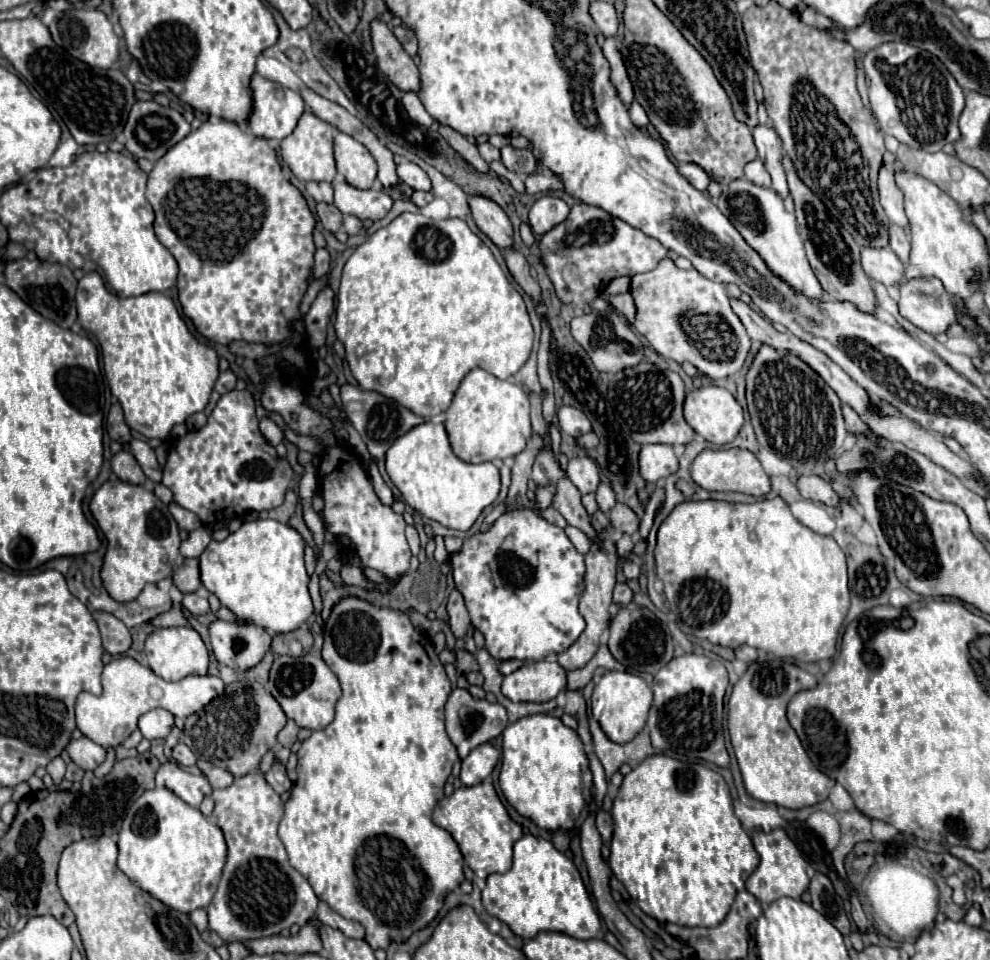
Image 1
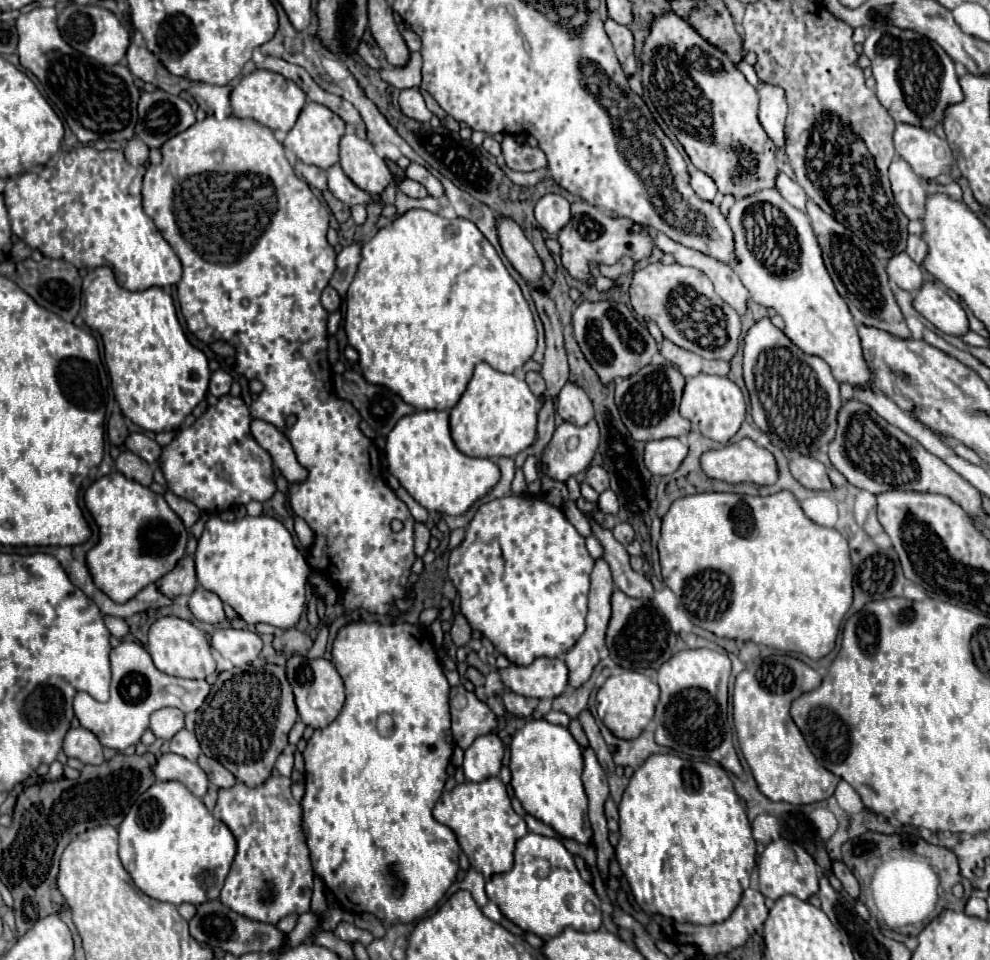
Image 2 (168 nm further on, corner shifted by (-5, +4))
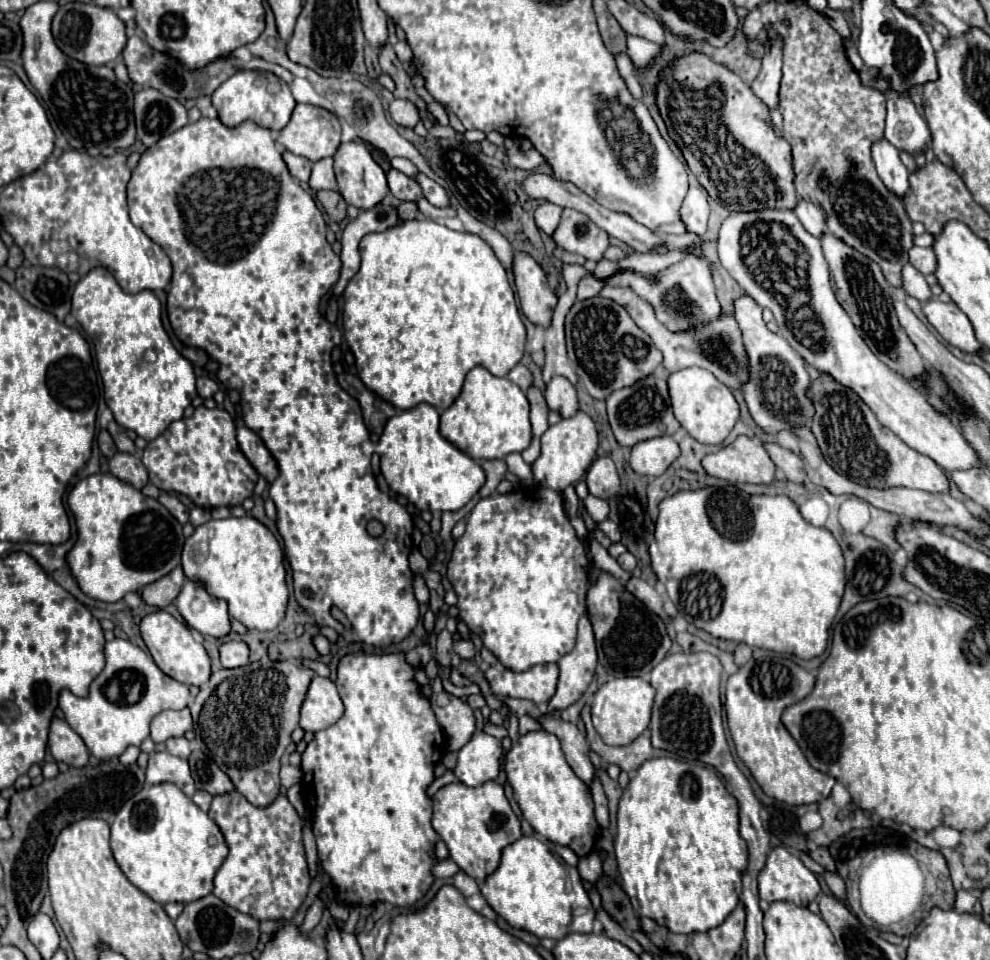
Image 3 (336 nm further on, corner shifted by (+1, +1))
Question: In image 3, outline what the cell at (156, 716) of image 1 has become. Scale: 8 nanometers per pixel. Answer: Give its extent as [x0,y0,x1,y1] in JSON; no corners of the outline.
[150,710,192,742]

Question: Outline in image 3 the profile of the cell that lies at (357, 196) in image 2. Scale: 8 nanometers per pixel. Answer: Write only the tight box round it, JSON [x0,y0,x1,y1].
[308,158,338,192]

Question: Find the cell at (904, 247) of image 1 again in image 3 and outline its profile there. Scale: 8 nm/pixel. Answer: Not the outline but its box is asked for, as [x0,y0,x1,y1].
[910,246,936,274]

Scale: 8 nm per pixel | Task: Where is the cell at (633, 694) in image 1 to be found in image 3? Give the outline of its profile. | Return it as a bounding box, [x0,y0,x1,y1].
[592,676,656,746]

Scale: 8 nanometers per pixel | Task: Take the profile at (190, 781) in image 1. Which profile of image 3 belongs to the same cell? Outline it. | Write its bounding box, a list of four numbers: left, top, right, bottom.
[146,752,196,796]

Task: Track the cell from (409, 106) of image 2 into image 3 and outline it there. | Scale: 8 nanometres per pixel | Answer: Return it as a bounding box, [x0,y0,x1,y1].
[388,100,420,128]

